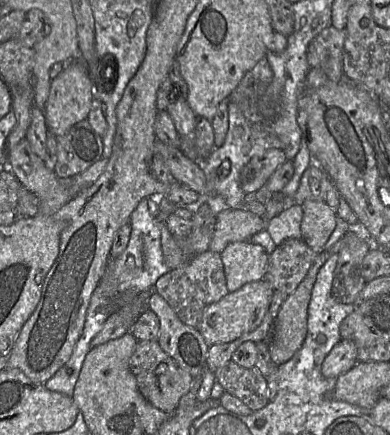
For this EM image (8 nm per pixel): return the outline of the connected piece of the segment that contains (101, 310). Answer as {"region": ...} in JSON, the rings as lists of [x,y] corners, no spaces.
{"region":[[[142,199],[130,217],[132,226],[130,240],[124,252],[116,259],[110,259],[107,270],[93,292],[87,309],[83,332],[70,359],[44,384],[45,388],[72,397],[75,385],[85,360],[91,349],[91,341],[103,328],[108,317],[124,301],[135,294],[154,289],[158,279],[171,269],[165,263],[161,246],[162,221],[153,217],[148,209],[148,199]]]}

